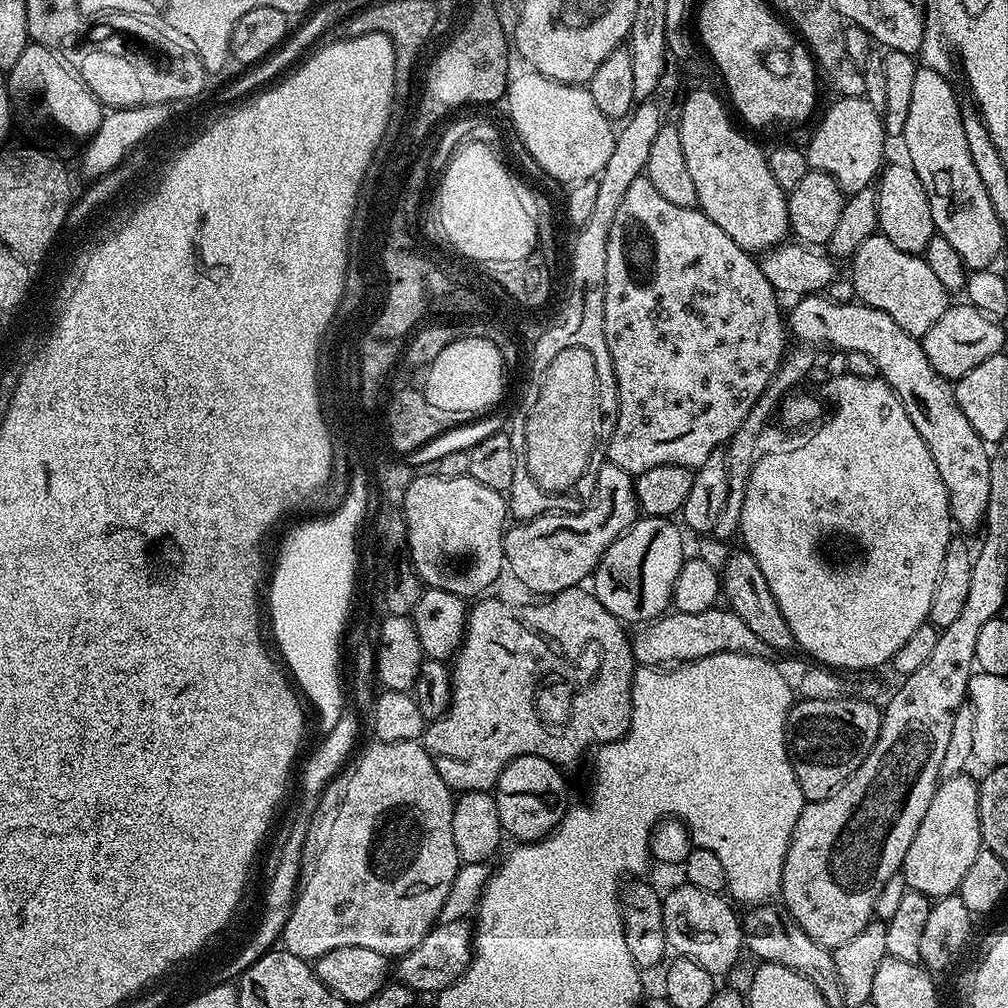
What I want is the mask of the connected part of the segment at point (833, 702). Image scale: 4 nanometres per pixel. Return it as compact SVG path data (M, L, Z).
M859 695L821 700L797 699L788 711L788 757L805 801L821 800L838 790L862 766L880 733L879 707Z

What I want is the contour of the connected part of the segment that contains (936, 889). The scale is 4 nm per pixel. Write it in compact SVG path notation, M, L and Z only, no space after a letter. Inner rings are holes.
M968 774L950 776L937 784L930 810L926 810L926 818L922 818L918 834L914 834L910 850L906 850L902 873L911 891L921 892L929 898L959 893L962 878L966 878L966 870L970 870L974 858L978 858L982 851L978 818L979 793L979 783L975 779L972 781Z

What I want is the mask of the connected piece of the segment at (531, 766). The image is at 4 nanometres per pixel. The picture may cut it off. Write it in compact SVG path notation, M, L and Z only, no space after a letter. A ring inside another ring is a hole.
M519 756L502 770L494 789L501 829L516 842L535 842L552 833L570 807L559 767L541 756Z

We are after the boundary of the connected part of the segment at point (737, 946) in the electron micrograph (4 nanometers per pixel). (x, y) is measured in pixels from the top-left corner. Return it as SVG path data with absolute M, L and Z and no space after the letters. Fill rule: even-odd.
M687 882L673 890L662 900L662 926L668 947L677 957L685 956L690 962L698 962L702 970L720 978L740 960L740 952L745 951L744 930L737 909L721 893L698 890L698 886Z

